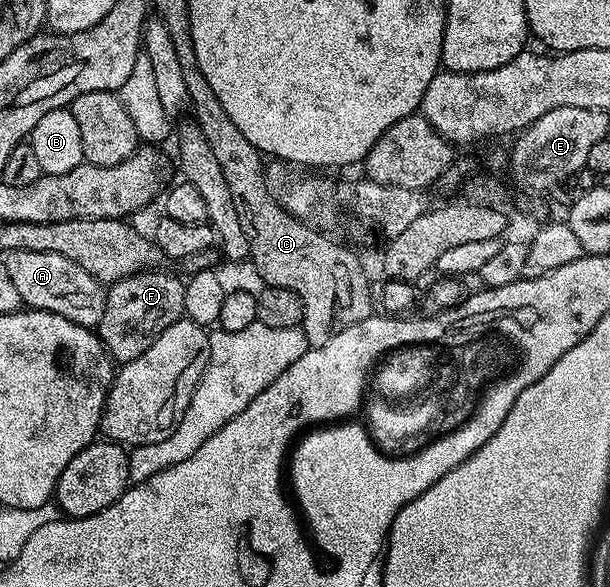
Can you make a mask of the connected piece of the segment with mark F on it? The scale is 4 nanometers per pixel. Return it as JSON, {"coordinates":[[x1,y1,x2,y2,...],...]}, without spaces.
{"coordinates":[[162,271,137,272,106,288,104,316,100,318,96,331,111,360,119,365,132,362,132,358,140,358,140,354,144,354,144,350,148,350,148,346,168,330,168,326,185,317,186,285,183,277]]}

